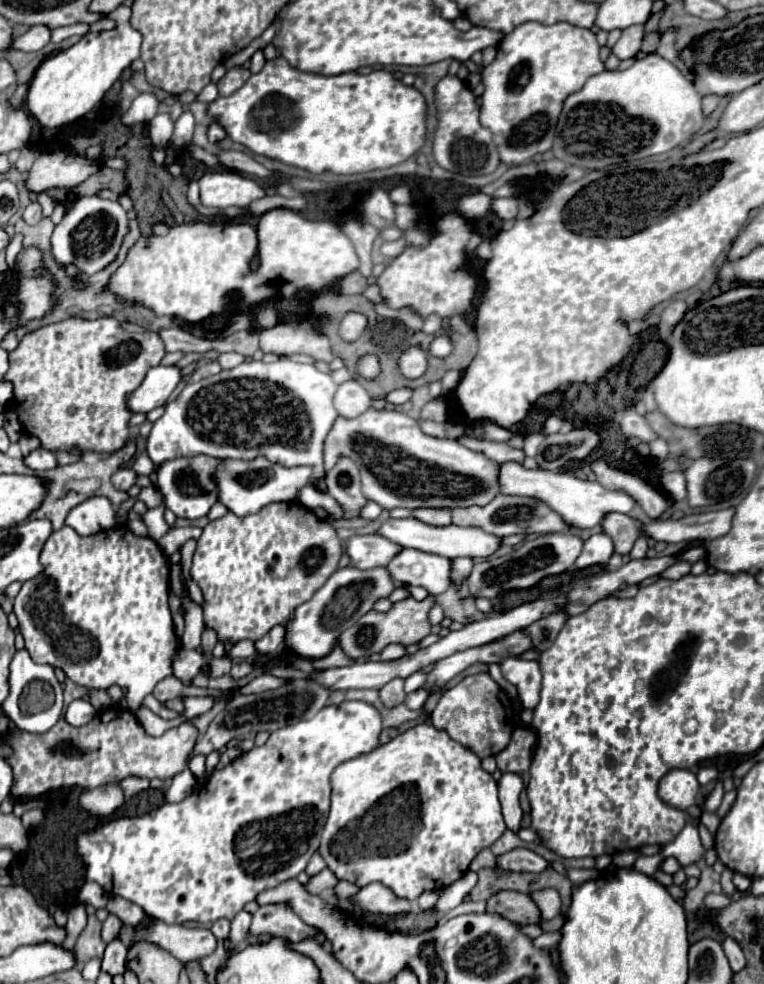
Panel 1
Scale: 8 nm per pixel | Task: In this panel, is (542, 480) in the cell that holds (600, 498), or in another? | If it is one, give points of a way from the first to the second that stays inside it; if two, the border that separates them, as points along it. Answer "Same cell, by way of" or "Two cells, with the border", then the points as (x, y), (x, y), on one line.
Same cell, by way of (571, 495)

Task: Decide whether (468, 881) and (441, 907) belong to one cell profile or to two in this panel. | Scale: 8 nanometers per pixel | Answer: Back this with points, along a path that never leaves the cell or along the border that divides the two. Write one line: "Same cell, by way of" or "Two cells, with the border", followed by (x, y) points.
Same cell, by way of (454, 895)

